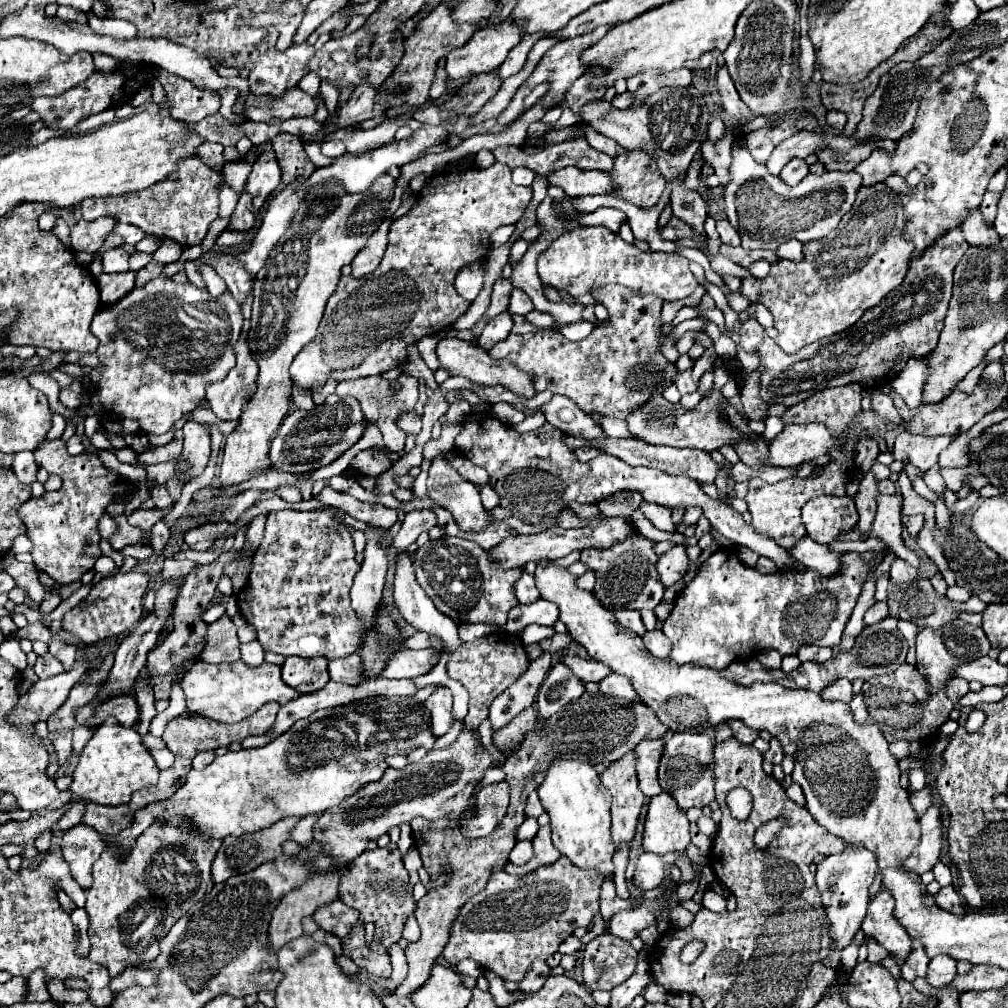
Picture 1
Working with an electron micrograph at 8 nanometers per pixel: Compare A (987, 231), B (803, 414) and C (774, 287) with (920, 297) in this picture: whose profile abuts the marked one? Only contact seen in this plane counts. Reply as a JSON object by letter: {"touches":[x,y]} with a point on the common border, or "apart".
{"A":{"touches":[963,236]},"B":{"touches":[827,387]},"C":{"touches":[848,327]}}

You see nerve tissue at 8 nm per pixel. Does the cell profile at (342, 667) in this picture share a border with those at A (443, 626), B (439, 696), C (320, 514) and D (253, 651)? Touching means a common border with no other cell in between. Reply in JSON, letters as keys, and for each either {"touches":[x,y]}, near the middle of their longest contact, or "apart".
{"A":"apart","B":"apart","C":{"touches":[343,656]},"D":"apart"}

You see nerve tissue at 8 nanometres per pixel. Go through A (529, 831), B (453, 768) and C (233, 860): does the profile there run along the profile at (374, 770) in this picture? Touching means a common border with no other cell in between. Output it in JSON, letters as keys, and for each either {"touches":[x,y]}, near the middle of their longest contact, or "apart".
{"A":"apart","B":{"touches":[354,793]},"C":{"touches":[260,829]}}

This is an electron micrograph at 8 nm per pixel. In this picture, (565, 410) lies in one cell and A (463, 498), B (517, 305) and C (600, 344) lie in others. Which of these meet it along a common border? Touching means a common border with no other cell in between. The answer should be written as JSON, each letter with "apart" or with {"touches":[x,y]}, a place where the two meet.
{"A":"apart","B":"apart","C":{"touches":[573,401]}}

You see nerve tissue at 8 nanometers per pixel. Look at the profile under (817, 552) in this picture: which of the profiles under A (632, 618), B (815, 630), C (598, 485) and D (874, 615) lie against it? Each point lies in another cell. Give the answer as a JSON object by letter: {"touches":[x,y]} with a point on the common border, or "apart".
{"A":"apart","B":{"touches":[824,575]},"C":{"touches":[794,559]},"D":"apart"}

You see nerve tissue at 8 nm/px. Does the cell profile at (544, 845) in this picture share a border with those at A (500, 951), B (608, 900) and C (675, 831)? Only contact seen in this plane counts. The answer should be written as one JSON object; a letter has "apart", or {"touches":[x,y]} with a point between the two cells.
{"A":{"touches":[534,869]},"B":"apart","C":"apart"}

